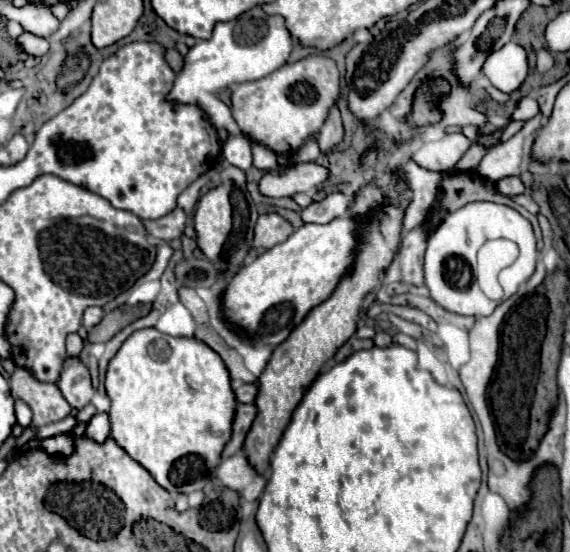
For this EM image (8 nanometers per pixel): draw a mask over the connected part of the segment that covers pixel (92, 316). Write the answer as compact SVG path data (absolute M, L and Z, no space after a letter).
M88 307L82 315L82 325L86 329L92 329L100 319L102 319L102 309L100 307Z

